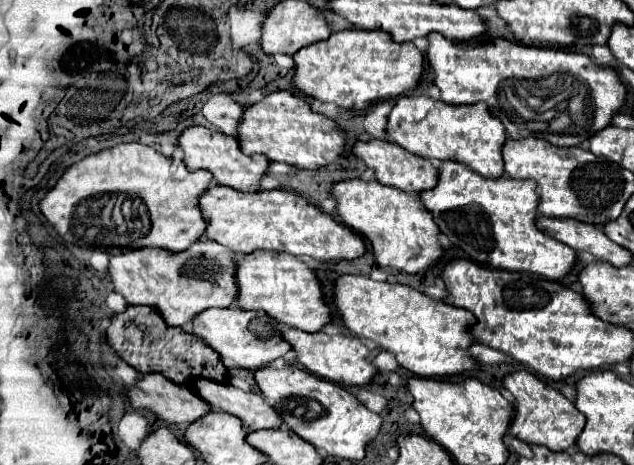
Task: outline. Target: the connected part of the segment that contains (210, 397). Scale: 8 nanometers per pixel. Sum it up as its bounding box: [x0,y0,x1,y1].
[192,377,282,431]

